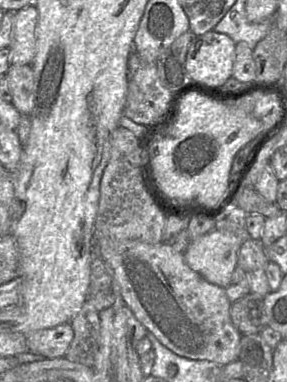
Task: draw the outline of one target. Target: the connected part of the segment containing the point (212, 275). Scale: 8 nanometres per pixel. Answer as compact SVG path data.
M215 228L193 240L183 252L188 266L222 288L229 285L237 267L242 239L227 228Z

